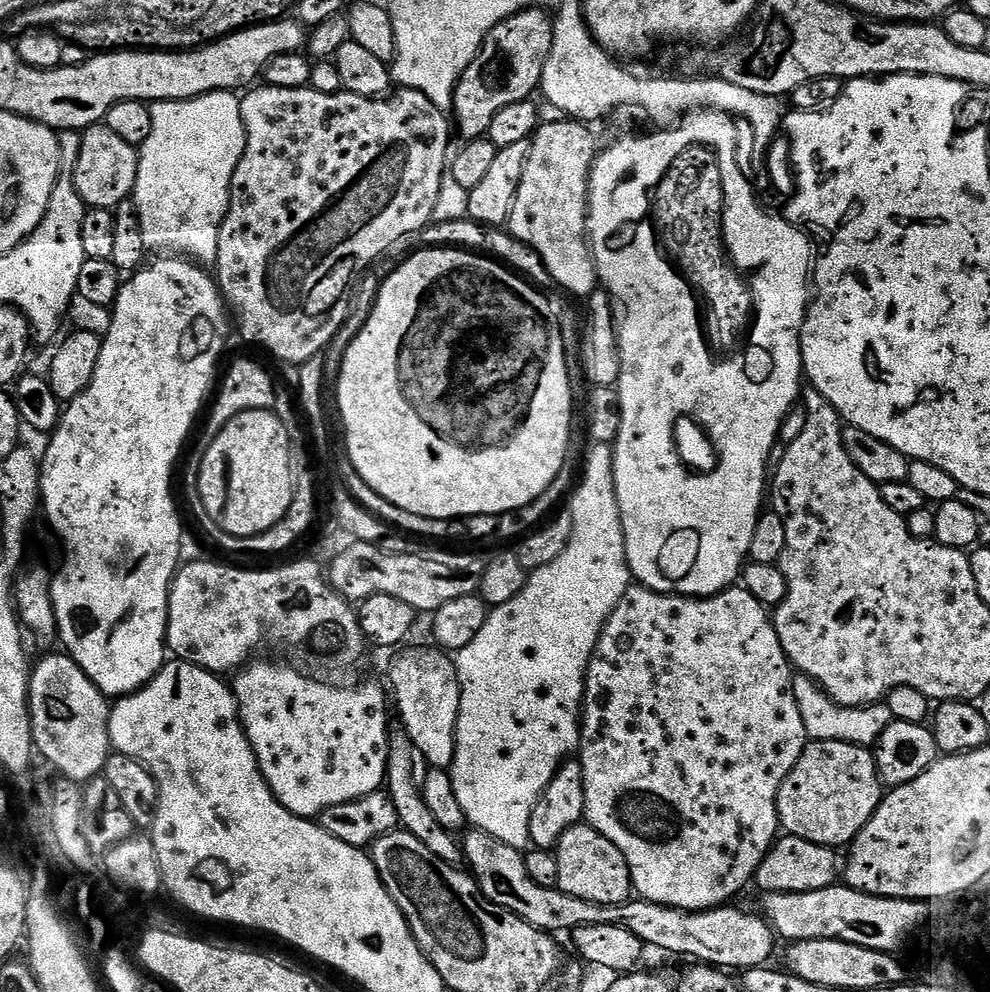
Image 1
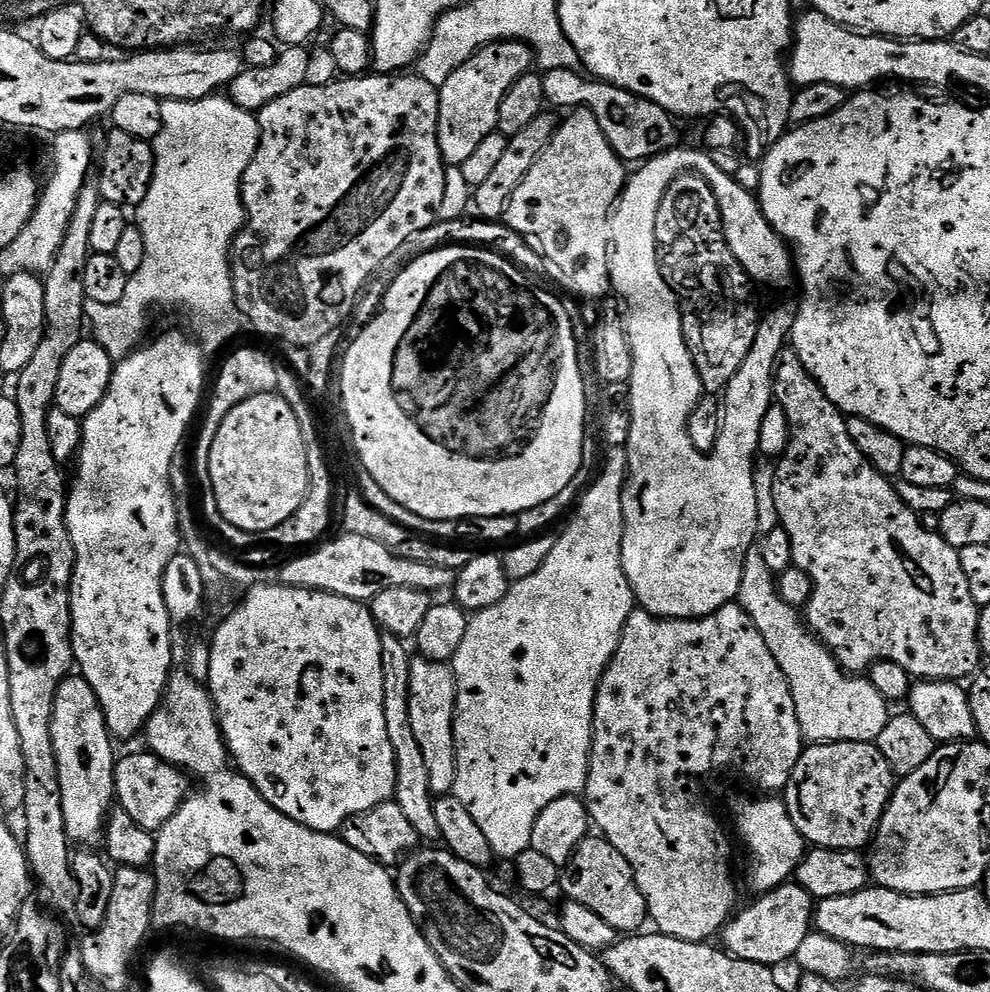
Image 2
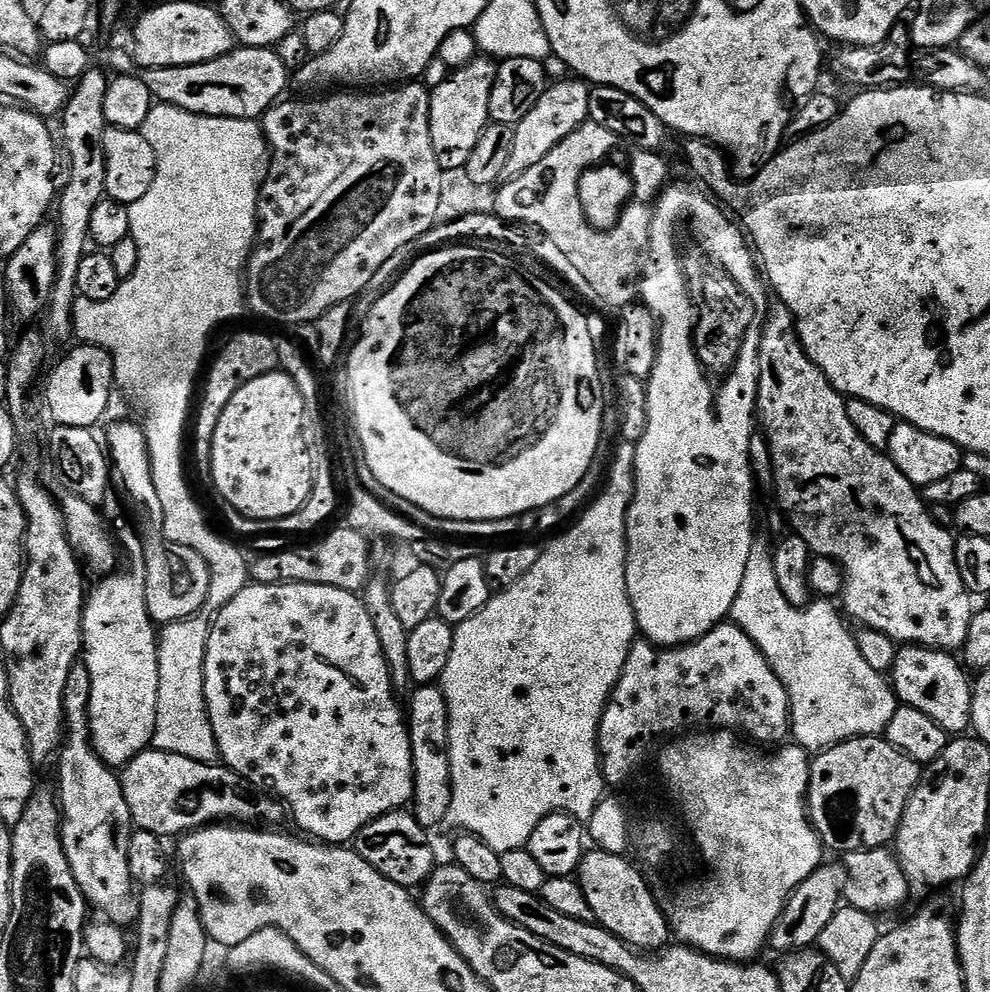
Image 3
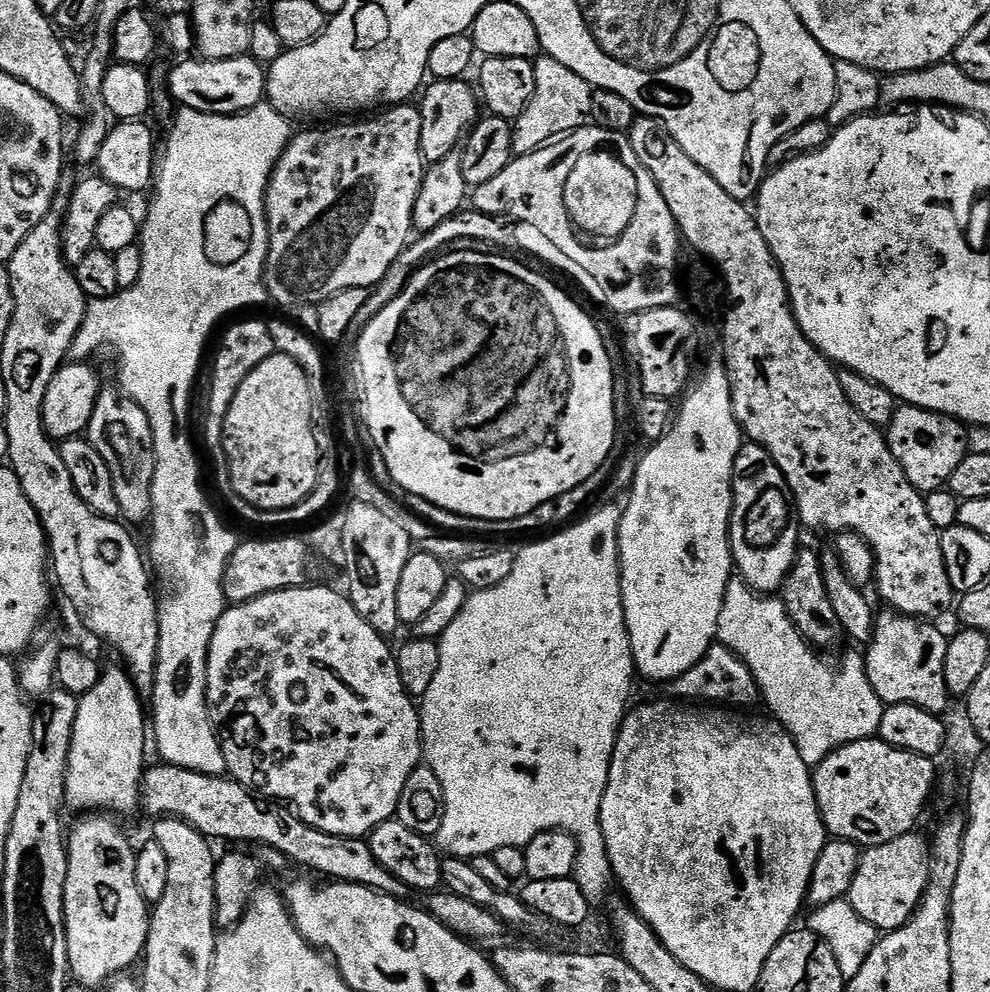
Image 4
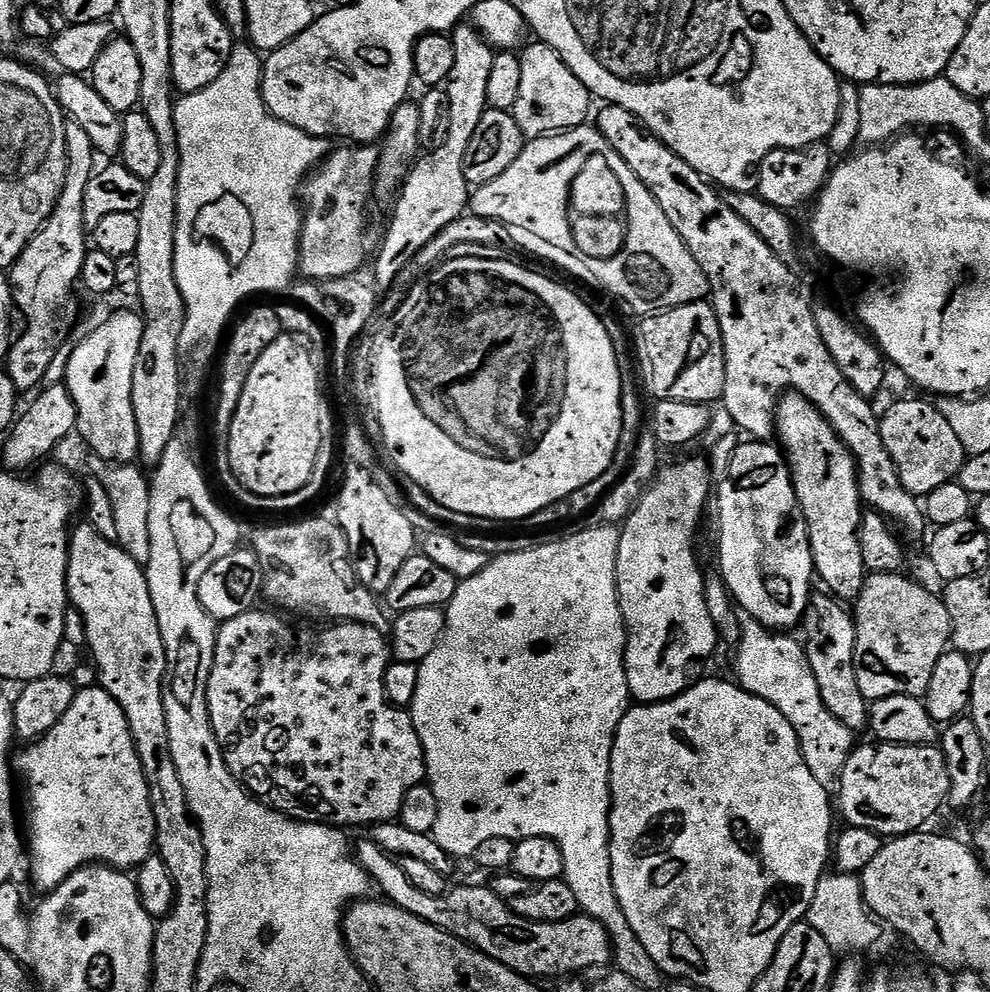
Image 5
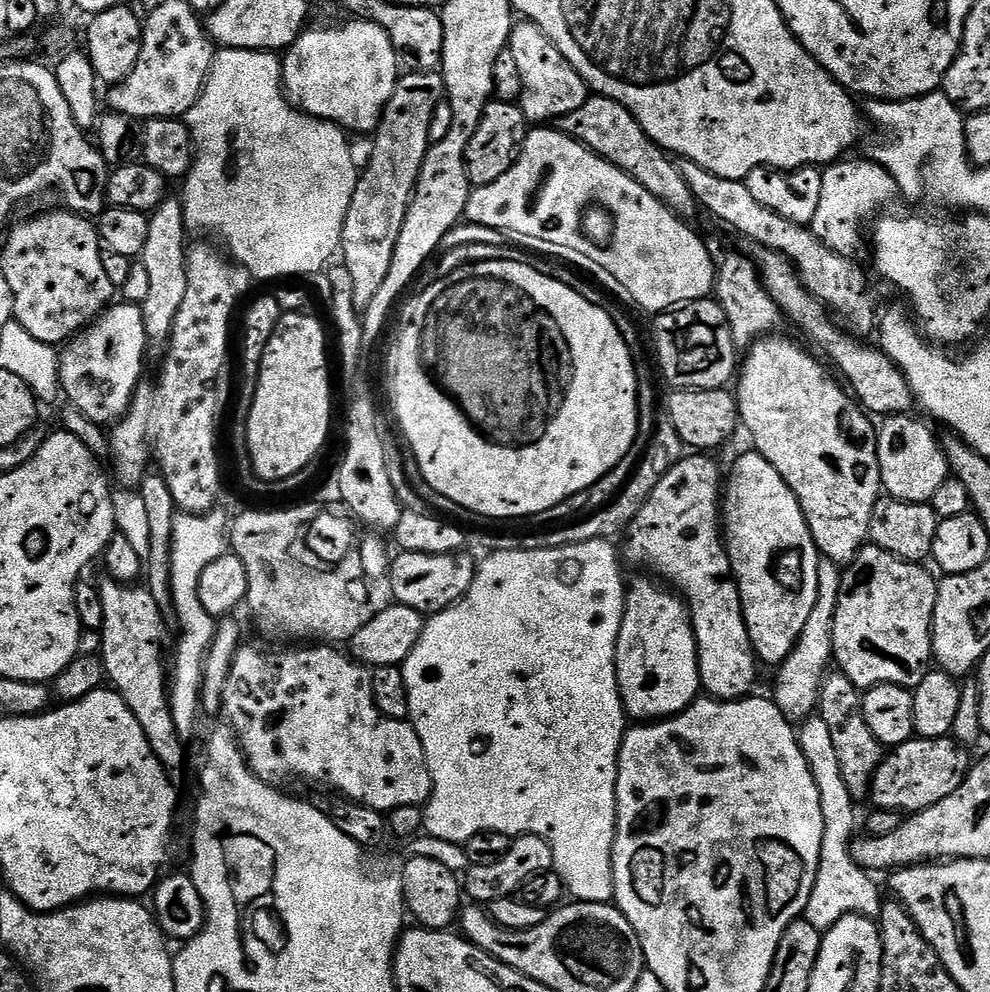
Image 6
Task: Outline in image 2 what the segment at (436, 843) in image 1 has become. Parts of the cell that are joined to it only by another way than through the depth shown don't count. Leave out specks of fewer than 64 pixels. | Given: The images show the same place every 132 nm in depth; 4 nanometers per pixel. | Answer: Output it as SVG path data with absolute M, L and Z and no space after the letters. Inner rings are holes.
M384 634L381 635L380 641L382 642L382 706L386 710L386 734L390 734L390 746L394 746L396 763L394 802L402 806L402 814L406 814L410 826L414 826L421 841L436 842L440 840L436 800L432 795L430 774L426 771L422 749L418 746L418 738L414 738L414 729L410 727L410 672L414 656L409 645L396 636Z

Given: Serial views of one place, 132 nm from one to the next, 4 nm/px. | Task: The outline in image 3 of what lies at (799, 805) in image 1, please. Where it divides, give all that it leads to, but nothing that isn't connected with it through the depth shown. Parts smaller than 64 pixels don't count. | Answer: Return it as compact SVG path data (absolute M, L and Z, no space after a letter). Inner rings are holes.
M859 736L832 748L825 748L811 761L808 769L808 795L806 807L808 819L820 836L825 849L841 854L861 852L863 848L882 848L891 845L902 822L902 814L912 797L922 775L921 765L915 764L902 754L887 739L880 736Z

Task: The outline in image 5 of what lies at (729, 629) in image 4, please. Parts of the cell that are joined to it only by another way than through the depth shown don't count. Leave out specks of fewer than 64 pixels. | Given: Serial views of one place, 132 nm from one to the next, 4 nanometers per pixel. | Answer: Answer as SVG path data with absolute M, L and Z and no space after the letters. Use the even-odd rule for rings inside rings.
M748 618L745 621L738 632L740 649L736 652L735 679L750 694L770 702L770 706L778 709L782 718L794 726L802 758L806 766L810 766L810 774L814 774L824 788L835 789L854 747L853 729L834 718L834 714L826 708L826 702L822 702L822 694L818 692L818 682L814 678L814 670L810 670L803 643L799 639L796 641L792 634L765 628L757 620Z

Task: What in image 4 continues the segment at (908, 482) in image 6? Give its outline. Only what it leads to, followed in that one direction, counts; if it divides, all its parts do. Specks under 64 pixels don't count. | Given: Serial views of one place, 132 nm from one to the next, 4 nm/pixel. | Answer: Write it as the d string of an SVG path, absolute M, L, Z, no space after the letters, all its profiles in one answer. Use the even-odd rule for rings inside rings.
M897 407L886 429L886 439L906 478L921 494L941 491L950 474L958 470L962 458L969 454L968 428L958 420L925 408Z

